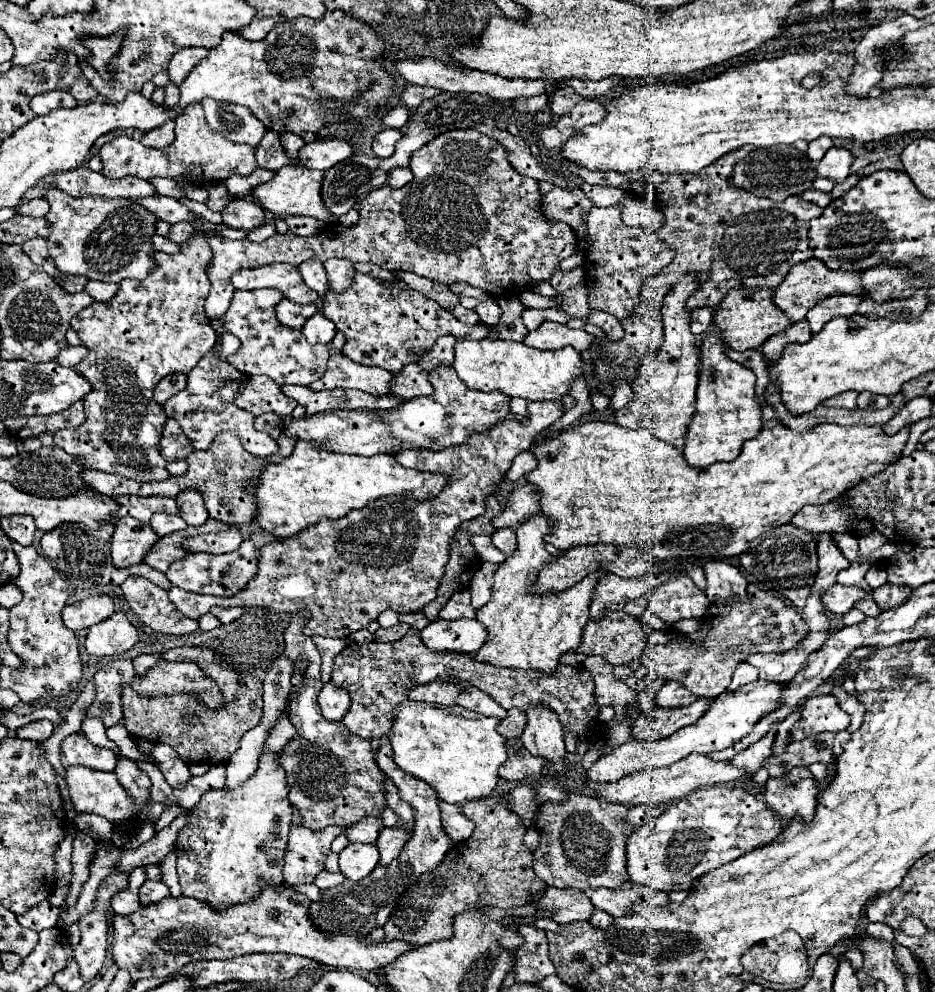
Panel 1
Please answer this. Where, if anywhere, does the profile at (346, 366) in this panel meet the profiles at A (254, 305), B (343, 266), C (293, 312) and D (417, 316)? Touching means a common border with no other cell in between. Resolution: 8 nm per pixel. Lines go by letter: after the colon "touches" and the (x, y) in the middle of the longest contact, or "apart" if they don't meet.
A: touches (324, 370)
B: apart
C: apart
D: touches (366, 365)

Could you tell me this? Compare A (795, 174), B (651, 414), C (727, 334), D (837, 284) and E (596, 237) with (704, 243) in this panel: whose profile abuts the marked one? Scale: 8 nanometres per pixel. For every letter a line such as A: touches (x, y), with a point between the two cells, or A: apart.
A: touches (753, 193)
B: touches (688, 296)
C: touches (743, 290)
D: touches (789, 269)
E: touches (644, 285)

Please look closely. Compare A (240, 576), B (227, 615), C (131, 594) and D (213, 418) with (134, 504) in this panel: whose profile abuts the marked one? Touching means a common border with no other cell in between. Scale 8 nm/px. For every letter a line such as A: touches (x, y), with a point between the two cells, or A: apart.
A: apart
B: apart
C: apart
D: apart

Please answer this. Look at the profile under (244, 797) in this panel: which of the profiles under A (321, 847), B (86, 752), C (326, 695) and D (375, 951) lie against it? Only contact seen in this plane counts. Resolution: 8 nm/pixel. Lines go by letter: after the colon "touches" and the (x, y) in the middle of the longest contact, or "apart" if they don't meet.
A: touches (284, 854)
B: apart
C: apart
D: touches (233, 905)

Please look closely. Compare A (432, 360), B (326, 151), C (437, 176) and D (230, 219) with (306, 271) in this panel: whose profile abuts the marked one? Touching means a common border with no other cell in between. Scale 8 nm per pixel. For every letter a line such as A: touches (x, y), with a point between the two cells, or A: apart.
A: apart
B: apart
C: touches (310, 259)
D: apart

